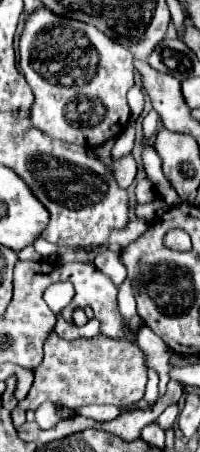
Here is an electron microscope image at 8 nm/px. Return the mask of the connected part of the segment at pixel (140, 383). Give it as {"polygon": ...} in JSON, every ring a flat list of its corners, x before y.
{"polygon":[[55,332,45,338,45,358,33,370,33,386,21,408,35,410,41,402,49,400,71,410,85,404,115,404,121,410,137,406,145,394,147,366,143,362,143,352,133,342,123,342,121,338,107,338,103,334,85,340,65,340]]}

